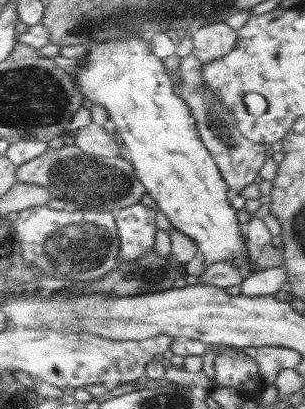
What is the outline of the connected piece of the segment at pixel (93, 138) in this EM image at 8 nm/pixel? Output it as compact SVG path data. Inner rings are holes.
M94 122L79 128L74 140L75 145L89 155L100 157L118 157L120 155L120 147L107 133L107 129Z

